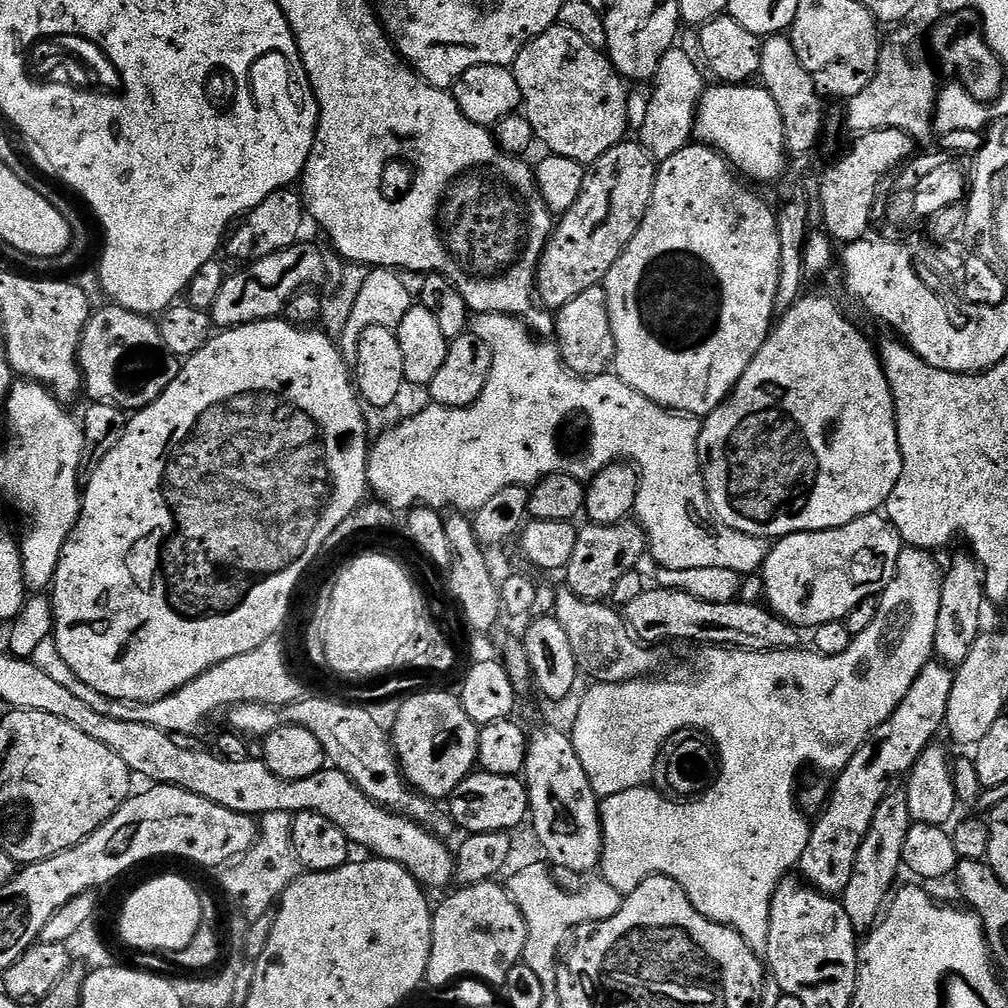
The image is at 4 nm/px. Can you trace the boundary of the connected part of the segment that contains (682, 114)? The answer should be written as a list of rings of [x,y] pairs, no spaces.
[[[674,46],[662,58],[654,77],[656,89],[648,100],[648,109],[640,120],[638,143],[649,152],[653,160],[659,162],[674,158],[678,150],[693,143],[696,130],[696,109],[706,91],[706,83],[689,56],[679,46]]]

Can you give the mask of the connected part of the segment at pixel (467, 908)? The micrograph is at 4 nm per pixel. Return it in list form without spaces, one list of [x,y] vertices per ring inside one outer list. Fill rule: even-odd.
[[[500,882],[457,887],[455,891],[449,891],[442,906],[432,913],[432,966],[428,969],[432,983],[437,986],[460,972],[478,972],[477,978],[489,985],[503,985],[510,968],[521,963],[526,946],[526,922],[518,905]]]

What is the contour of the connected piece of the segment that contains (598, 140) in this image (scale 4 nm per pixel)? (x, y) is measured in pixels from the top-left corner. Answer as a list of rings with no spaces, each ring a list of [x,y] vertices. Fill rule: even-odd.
[[[557,22],[542,35],[529,40],[510,67],[520,87],[523,115],[527,116],[536,140],[544,143],[551,155],[574,158],[574,162],[587,166],[625,139],[629,85],[616,71],[607,55],[601,49],[590,46],[590,42],[582,38],[582,34]]]

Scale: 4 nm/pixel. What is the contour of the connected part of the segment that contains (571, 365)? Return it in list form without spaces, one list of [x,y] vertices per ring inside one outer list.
[[[603,287],[582,290],[578,298],[570,298],[554,316],[554,343],[560,349],[564,367],[574,376],[602,376],[613,367],[616,343],[610,326],[608,296]]]

